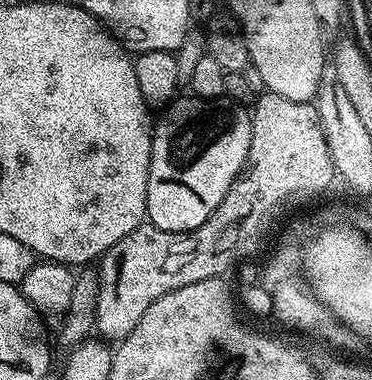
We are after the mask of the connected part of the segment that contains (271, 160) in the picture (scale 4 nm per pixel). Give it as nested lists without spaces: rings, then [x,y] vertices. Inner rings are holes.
[[[266,90],[252,104],[250,124],[252,141],[248,145],[248,157],[242,171],[236,181],[232,181],[228,193],[224,193],[224,201],[216,205],[216,213],[212,213],[212,217],[208,217],[204,225],[191,231],[165,231],[153,225],[143,225],[128,233],[128,237],[116,241],[116,245],[112,245],[112,249],[108,249],[102,256],[97,268],[96,331],[103,340],[121,341],[128,337],[128,333],[136,329],[140,317],[144,317],[148,305],[152,305],[152,301],[160,301],[164,293],[172,293],[196,281],[225,276],[225,271],[233,272],[239,265],[253,260],[257,256],[254,254],[261,249],[266,234],[275,230],[279,220],[305,208],[305,203],[312,202],[317,195],[330,191],[334,166],[318,110],[314,108],[313,102],[292,101],[288,97],[280,97],[280,93]]]

